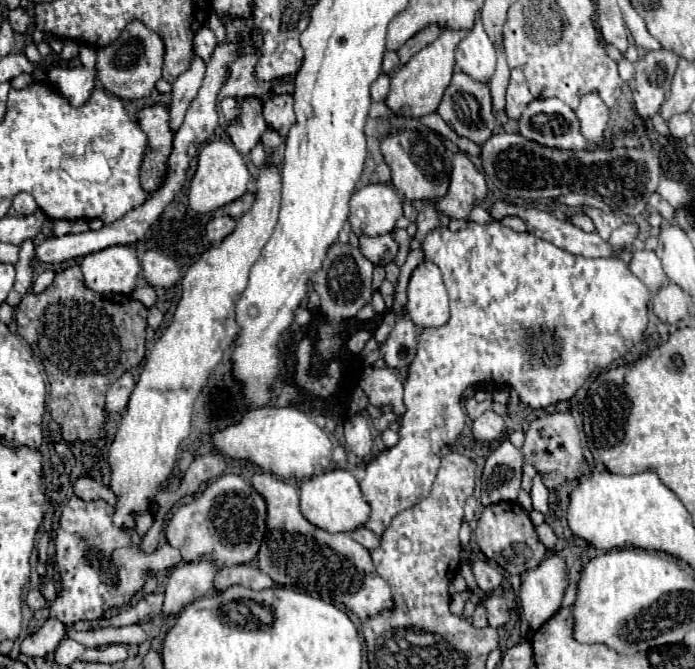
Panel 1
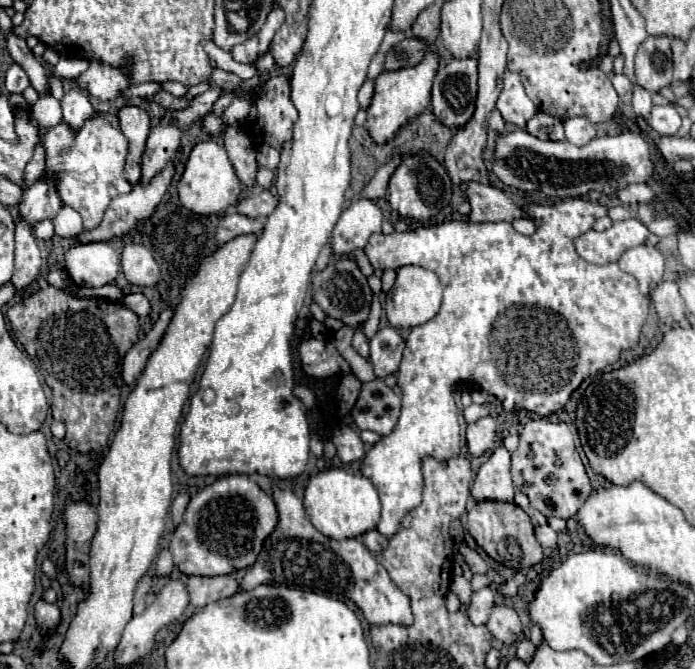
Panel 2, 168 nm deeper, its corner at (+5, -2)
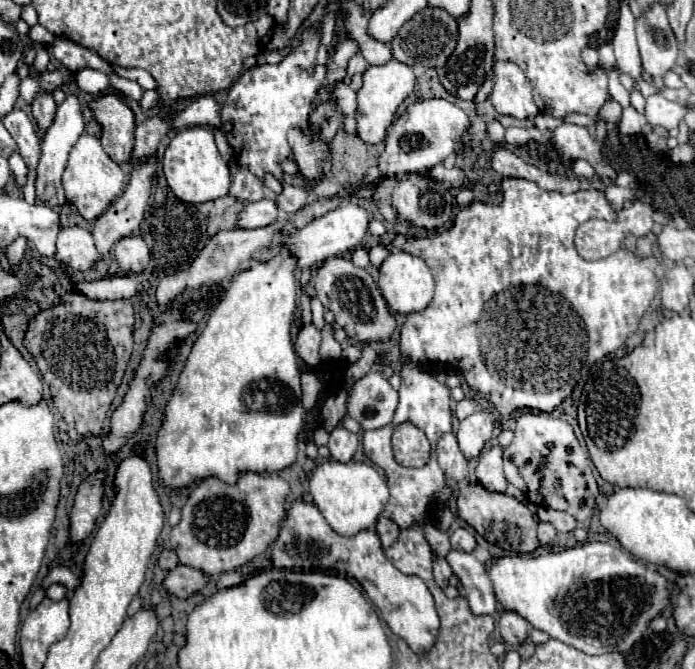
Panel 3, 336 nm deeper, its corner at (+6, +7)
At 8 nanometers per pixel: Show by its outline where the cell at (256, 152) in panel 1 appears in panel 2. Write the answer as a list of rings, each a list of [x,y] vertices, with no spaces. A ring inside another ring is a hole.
[[[258,167],[256,183],[258,183],[262,189],[272,189],[272,185],[274,185],[274,173],[272,173],[268,167]]]

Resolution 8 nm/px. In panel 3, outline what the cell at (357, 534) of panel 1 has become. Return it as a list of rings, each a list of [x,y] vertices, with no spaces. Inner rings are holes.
[[[379,516],[377,526],[375,526],[375,532],[377,532],[377,536],[381,538],[383,548],[387,548],[389,544],[393,544],[393,540],[397,540],[397,536],[399,536],[399,526],[393,524],[389,518]]]

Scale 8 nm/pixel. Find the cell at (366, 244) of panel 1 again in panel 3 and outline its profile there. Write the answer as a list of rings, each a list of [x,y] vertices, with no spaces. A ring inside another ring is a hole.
[[[505,178],[501,182],[501,196],[503,198],[499,204],[473,202],[473,206],[467,206],[469,210],[463,208],[455,216],[451,228],[437,230],[437,234],[433,236],[395,234],[395,238],[391,240],[393,248],[413,252],[429,264],[435,276],[435,298],[423,312],[409,314],[403,324],[401,354],[403,358],[407,358],[407,362],[401,368],[399,406],[391,424],[377,430],[365,430],[363,450],[365,456],[385,472],[391,498],[383,510],[383,516],[393,520],[401,528],[407,528],[413,522],[421,522],[425,538],[429,540],[433,552],[441,558],[445,558],[451,550],[449,536],[447,532],[435,530],[433,526],[425,526],[431,496],[445,486],[445,472],[437,462],[437,454],[433,452],[431,460],[423,468],[407,468],[397,464],[391,450],[391,436],[401,422],[411,422],[419,430],[423,430],[433,450],[437,448],[439,438],[453,430],[449,388],[435,380],[435,376],[427,372],[425,364],[429,360],[435,360],[457,366],[465,382],[483,398],[491,400],[503,416],[511,414],[517,408],[551,412],[567,396],[571,396],[575,384],[581,380],[581,364],[589,352],[599,352],[599,358],[603,358],[623,346],[629,334],[637,332],[637,324],[659,288],[659,278],[655,276],[657,258],[645,258],[641,262],[633,258],[633,236],[627,236],[631,238],[629,248],[623,246],[619,252],[601,260],[583,260],[575,252],[573,236],[579,222],[585,222],[589,218],[615,216],[603,192],[591,188],[561,194],[547,192],[535,182],[523,178]]]

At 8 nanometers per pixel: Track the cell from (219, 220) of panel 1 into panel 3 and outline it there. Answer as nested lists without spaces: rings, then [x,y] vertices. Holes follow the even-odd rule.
[[[259,200],[259,202],[247,202],[243,210],[237,214],[237,226],[245,230],[263,228],[277,220],[277,206],[273,200]]]

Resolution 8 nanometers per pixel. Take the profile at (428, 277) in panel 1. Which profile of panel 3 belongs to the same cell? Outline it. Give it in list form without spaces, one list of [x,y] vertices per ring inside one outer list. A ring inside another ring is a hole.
[[[395,250],[391,256],[381,264],[379,268],[379,280],[377,280],[383,298],[387,300],[389,308],[393,314],[411,314],[411,312],[421,312],[425,310],[435,294],[435,280],[425,264],[423,258]]]

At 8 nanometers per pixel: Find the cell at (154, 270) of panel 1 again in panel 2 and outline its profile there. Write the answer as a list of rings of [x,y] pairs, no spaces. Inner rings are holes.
[[[128,243],[124,249],[122,249],[122,255],[120,255],[120,265],[122,265],[122,271],[126,275],[126,279],[132,283],[132,285],[138,285],[138,287],[150,287],[158,281],[160,277],[160,267],[158,263],[154,261],[152,253],[144,247],[144,245],[136,245],[136,243]]]

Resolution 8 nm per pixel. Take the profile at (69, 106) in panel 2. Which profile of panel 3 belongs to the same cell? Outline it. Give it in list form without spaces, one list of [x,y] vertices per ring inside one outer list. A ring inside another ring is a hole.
[[[67,94],[67,98],[57,106],[53,124],[45,132],[45,138],[41,142],[41,158],[37,164],[37,180],[35,180],[35,192],[37,192],[39,202],[45,202],[53,208],[65,204],[67,198],[65,198],[65,190],[61,186],[61,176],[63,176],[63,170],[67,166],[69,152],[75,146],[77,138],[83,134],[83,130],[85,130],[85,124],[83,124],[83,114],[81,114],[81,106],[79,106],[79,96]]]

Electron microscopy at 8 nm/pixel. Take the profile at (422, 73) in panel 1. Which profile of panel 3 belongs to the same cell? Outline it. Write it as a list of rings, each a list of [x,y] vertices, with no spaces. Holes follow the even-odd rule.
[[[389,60],[383,66],[369,66],[363,74],[363,86],[357,92],[357,134],[367,144],[379,144],[385,138],[387,128],[393,122],[393,116],[399,104],[415,90],[417,76],[415,68],[397,60]]]

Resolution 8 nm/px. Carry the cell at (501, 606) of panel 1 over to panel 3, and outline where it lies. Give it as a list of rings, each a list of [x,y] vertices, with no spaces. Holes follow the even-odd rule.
[[[501,612],[497,628],[501,632],[501,638],[511,646],[519,646],[527,638],[527,620],[521,618],[517,612]]]

